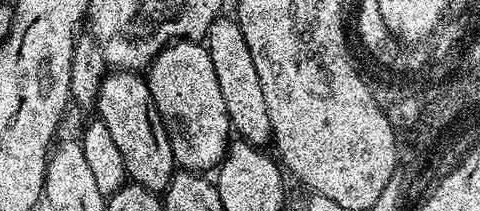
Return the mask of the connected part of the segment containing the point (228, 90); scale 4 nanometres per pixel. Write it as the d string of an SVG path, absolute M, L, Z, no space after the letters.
M230 16L217 17L207 31L204 45L214 65L214 74L218 77L222 98L225 99L229 125L239 139L256 147L265 147L272 137L270 114L263 95L262 84L258 81L258 70L255 69L254 60L245 38L242 37L239 24Z

